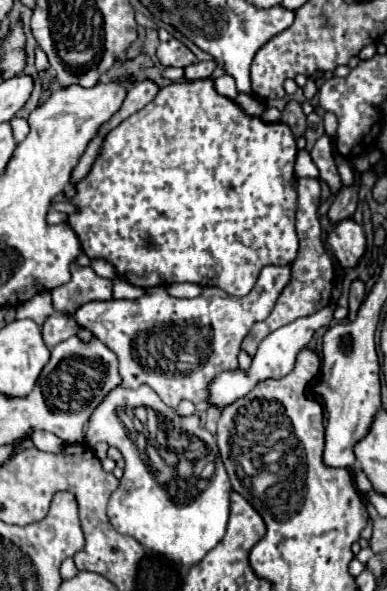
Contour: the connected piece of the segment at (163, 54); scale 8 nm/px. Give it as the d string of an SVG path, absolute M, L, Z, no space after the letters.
M170 40L170 42L160 42L156 56L162 66L176 66L176 68L186 68L190 64L196 64L198 58L180 42L180 40Z

